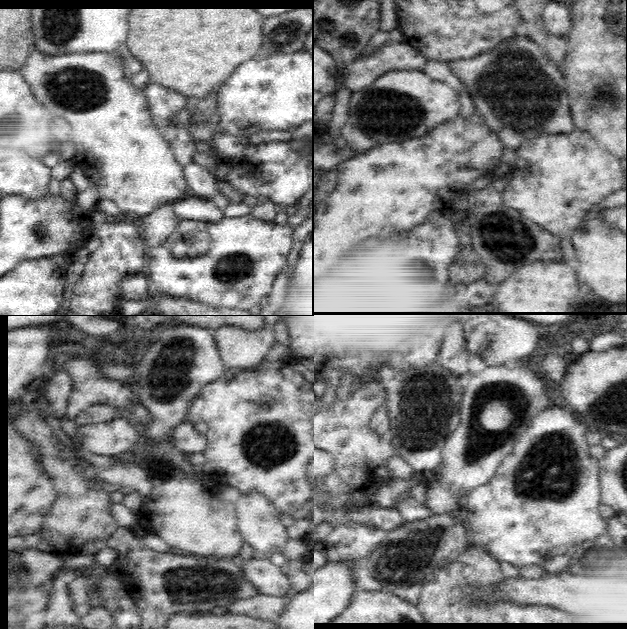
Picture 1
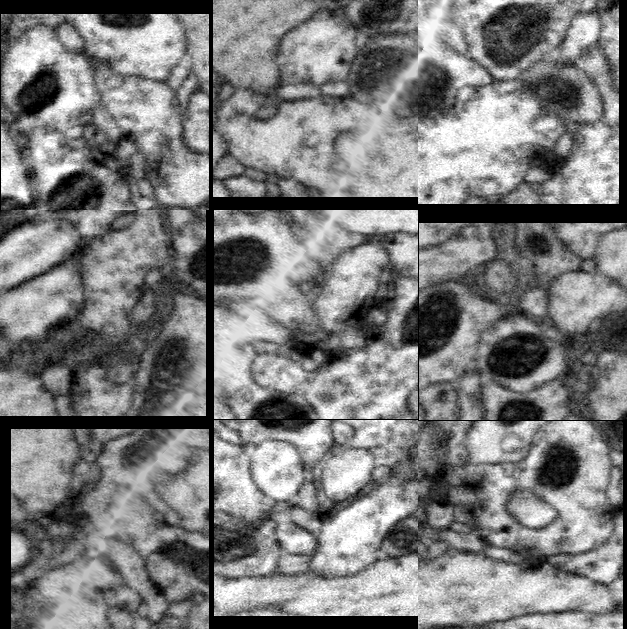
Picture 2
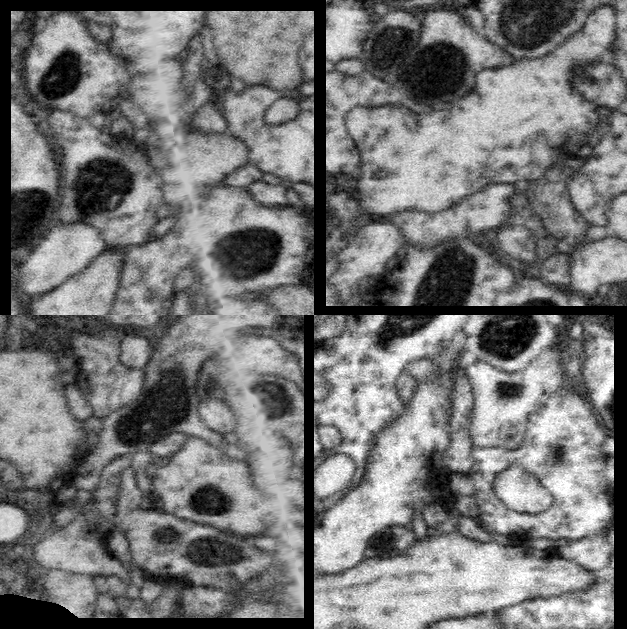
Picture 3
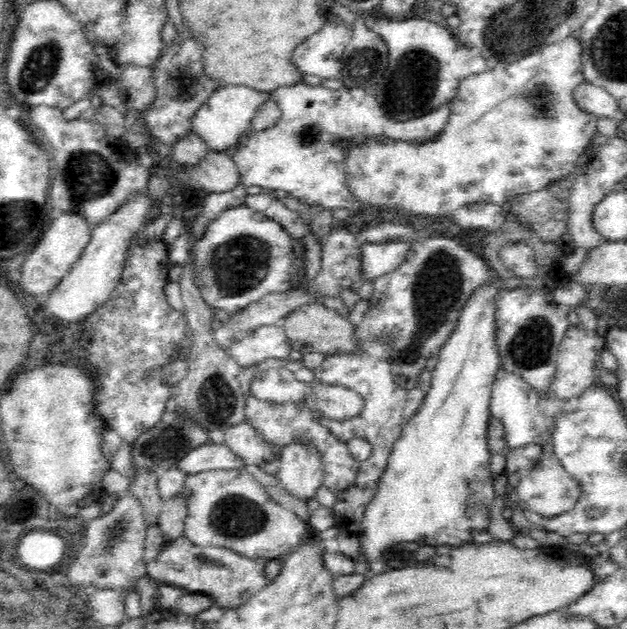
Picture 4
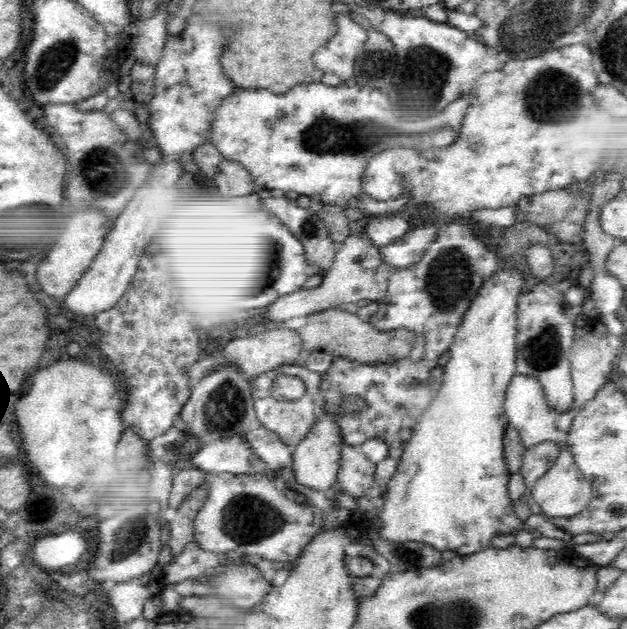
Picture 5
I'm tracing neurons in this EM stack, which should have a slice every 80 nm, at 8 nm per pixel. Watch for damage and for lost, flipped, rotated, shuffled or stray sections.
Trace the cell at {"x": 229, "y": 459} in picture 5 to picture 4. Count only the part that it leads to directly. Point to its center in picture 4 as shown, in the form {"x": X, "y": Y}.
{"x": 199, "y": 460}

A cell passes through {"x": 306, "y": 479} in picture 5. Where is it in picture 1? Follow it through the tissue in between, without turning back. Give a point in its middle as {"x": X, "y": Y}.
{"x": 259, "y": 524}

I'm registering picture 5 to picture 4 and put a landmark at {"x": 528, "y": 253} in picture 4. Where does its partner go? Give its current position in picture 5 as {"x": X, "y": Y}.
{"x": 539, "y": 254}

